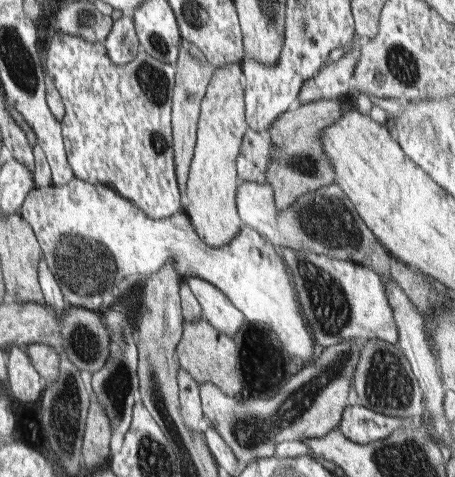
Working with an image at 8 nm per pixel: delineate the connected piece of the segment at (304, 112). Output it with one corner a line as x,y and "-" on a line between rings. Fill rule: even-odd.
321,99
289,108
278,115
268,128
273,144
272,164
267,166
265,180
274,191
275,208
286,210
301,194
314,192
335,182
335,172
323,151
319,138
323,128
333,125
342,114
342,100

